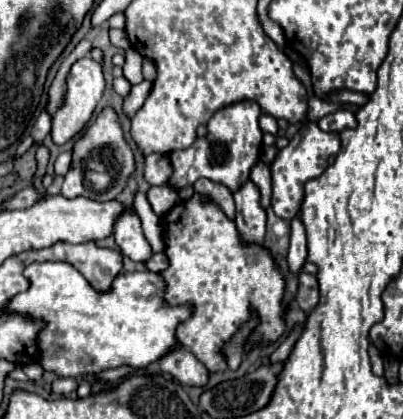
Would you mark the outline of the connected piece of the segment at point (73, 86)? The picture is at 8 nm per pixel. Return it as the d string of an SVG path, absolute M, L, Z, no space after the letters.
M83 57L79 61L73 63L69 75L67 75L67 95L65 95L65 103L63 107L53 115L53 129L51 129L51 135L53 135L53 141L57 145L63 145L71 139L75 139L85 123L91 119L101 95L103 95L103 89L105 89L105 79L103 79L103 71L101 71L101 65L97 61L93 61L91 57Z

